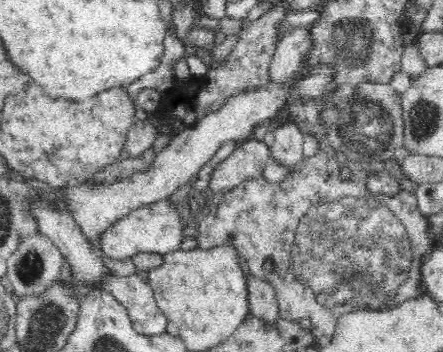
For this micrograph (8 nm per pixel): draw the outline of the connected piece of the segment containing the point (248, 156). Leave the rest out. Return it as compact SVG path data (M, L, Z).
M249 137L238 143L236 148L223 160L209 177L213 192L232 187L249 179L263 175L267 160L271 157L270 147L265 142Z

